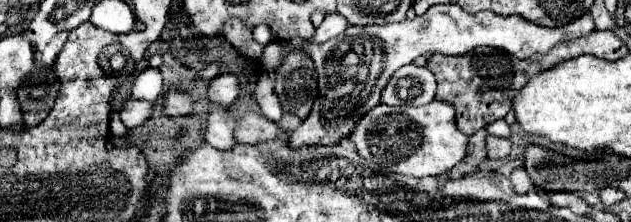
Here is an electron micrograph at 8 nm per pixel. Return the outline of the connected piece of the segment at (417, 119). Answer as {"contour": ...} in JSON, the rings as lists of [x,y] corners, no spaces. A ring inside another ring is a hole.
{"contour":[[[433,100],[427,106],[409,106],[405,110],[393,110],[391,106],[379,104],[369,110],[369,114],[359,118],[353,134],[349,134],[347,140],[355,144],[361,158],[375,158],[375,162],[395,174],[423,178],[445,174],[459,164],[465,156],[469,136],[457,130],[453,106]]]}

